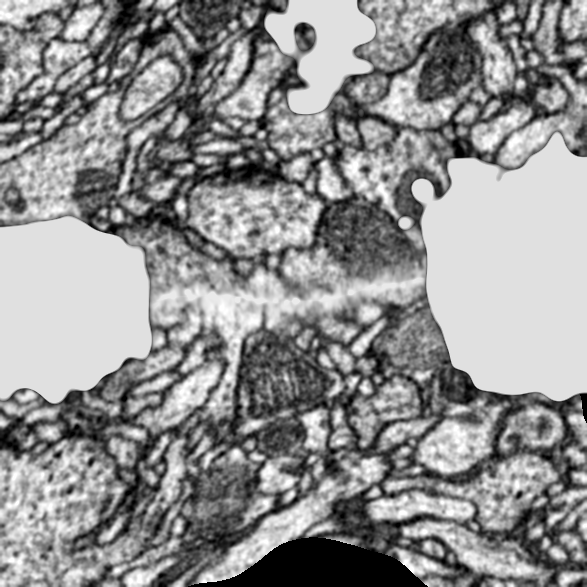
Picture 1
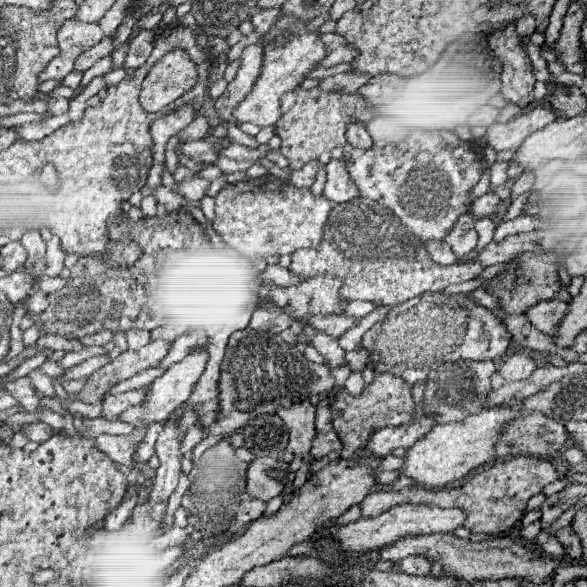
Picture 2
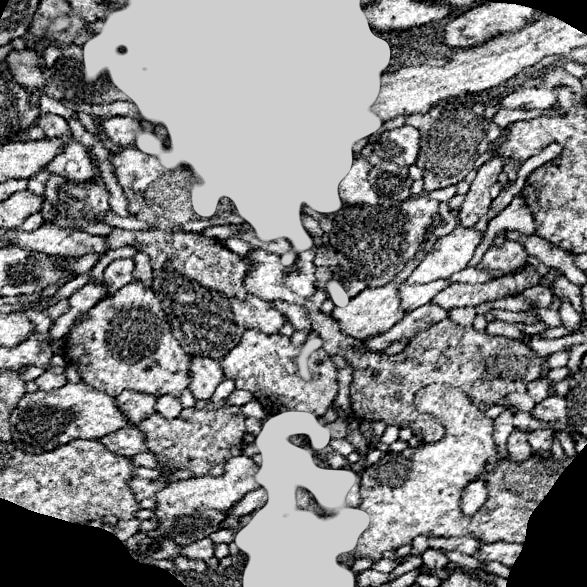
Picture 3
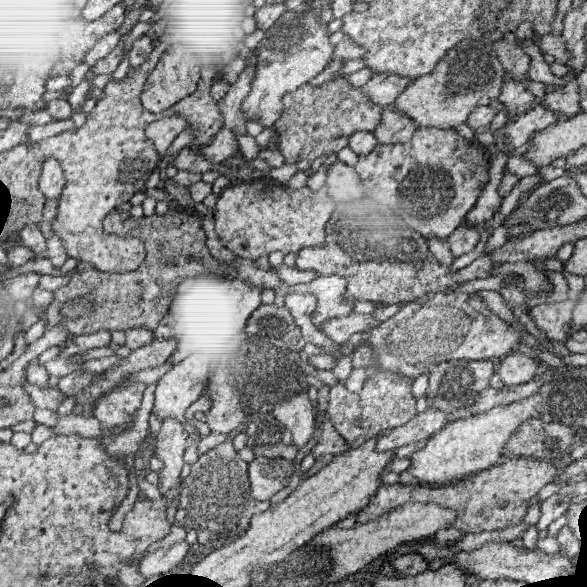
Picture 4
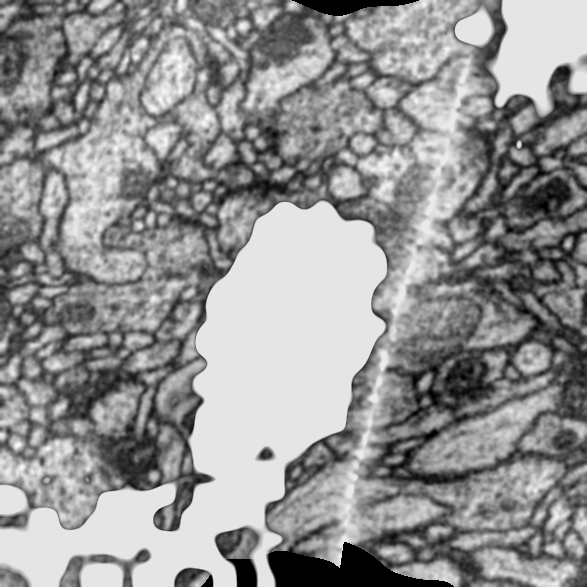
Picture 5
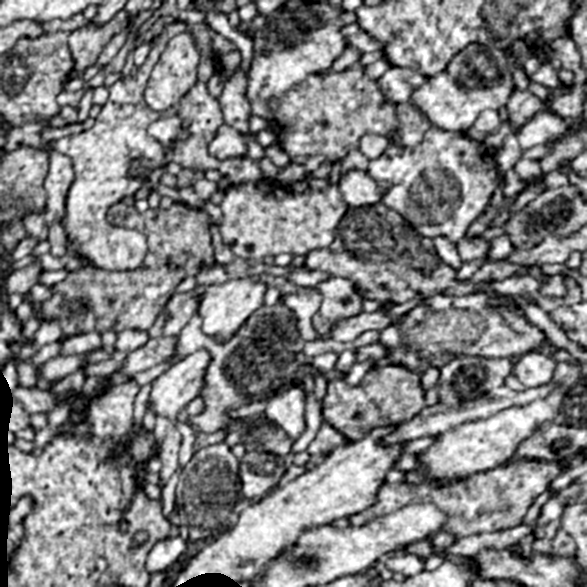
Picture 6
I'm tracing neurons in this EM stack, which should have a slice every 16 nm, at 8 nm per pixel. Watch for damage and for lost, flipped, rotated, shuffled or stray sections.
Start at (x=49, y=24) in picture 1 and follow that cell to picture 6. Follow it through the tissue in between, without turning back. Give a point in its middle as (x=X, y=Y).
(x=27, y=79)

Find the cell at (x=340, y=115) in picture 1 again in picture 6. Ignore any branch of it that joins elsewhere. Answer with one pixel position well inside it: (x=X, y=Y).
(x=374, y=146)

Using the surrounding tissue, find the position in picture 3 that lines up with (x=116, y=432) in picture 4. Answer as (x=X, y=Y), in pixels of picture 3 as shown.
(x=516, y=232)

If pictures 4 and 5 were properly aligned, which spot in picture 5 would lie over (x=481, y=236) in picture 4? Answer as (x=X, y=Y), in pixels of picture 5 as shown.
(x=482, y=224)

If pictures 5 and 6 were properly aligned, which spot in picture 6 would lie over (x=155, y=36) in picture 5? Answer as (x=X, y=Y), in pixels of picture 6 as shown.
(x=157, y=37)

